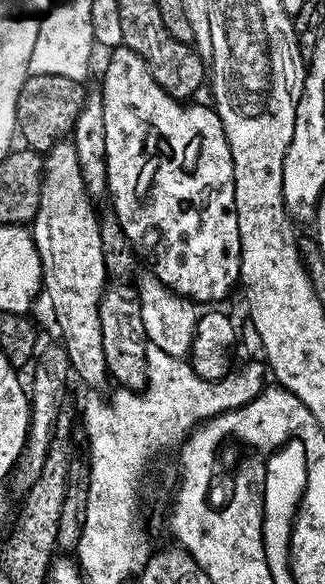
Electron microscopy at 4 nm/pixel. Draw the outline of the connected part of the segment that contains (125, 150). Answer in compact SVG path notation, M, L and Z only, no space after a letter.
M124 45L122 47L114 48L110 52L111 60L107 63L107 68L103 71L103 84L101 84L101 90L103 93L103 104L105 105L105 157L107 158L107 189L109 192L109 200L113 206L113 214L119 218L121 225L125 229L125 237L129 237L131 246L135 248L136 252L148 263L148 268L153 269L153 273L163 284L165 284L170 291L174 291L175 294L183 296L184 299L190 299L196 304L204 305L203 303L209 303L205 305L215 305L218 299L223 299L231 290L236 290L239 283L239 270L241 269L241 237L239 236L239 230L237 229L237 205L235 204L235 194L233 193L233 157L231 156L231 150L229 149L229 141L225 137L225 129L223 123L219 120L219 112L207 107L187 107L186 102L174 99L170 93L166 92L151 75L150 69L147 67L147 62L140 57L138 50L132 49L130 46Z

